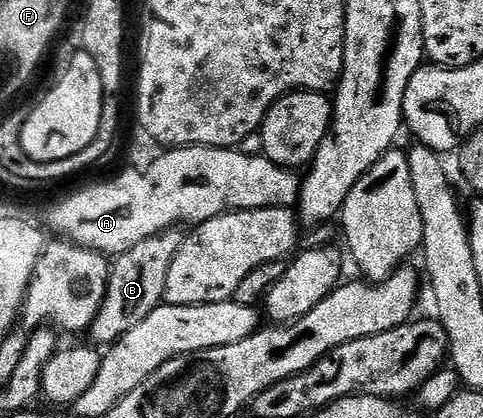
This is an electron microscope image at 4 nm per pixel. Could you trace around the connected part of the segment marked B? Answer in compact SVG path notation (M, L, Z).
M180 228L164 230L142 240L142 244L134 244L134 248L115 255L108 271L106 296L90 327L93 343L111 344L118 341L122 336L126 336L126 332L130 332L130 328L142 324L142 320L146 320L146 316L150 316L150 312L154 312L154 308L164 302L166 275L170 272L170 264L174 264L174 256L178 256L178 248L182 248L186 237L185 231L182 231Z

